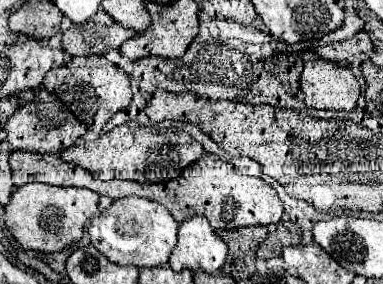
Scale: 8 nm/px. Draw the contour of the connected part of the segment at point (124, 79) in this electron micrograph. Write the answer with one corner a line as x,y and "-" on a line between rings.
74,56
70,62
52,68
42,86
56,94
72,110
72,114
94,132
100,132
110,116
126,108
132,100
128,74
116,64
108,62
104,56

